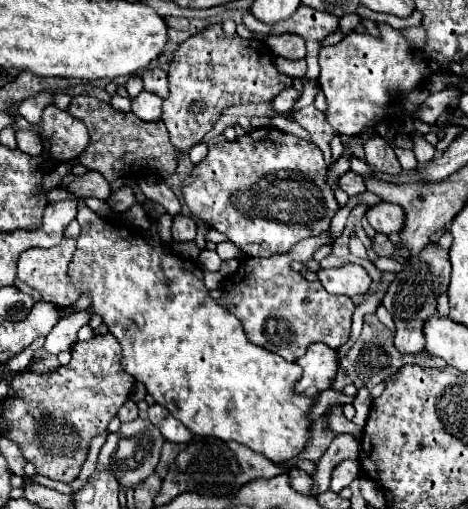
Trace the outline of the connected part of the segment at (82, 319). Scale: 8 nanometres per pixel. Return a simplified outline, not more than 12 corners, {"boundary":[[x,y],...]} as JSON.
{"boundary":[[90,313],[66,315],[46,335],[44,349],[52,355],[70,351],[76,333]]}

